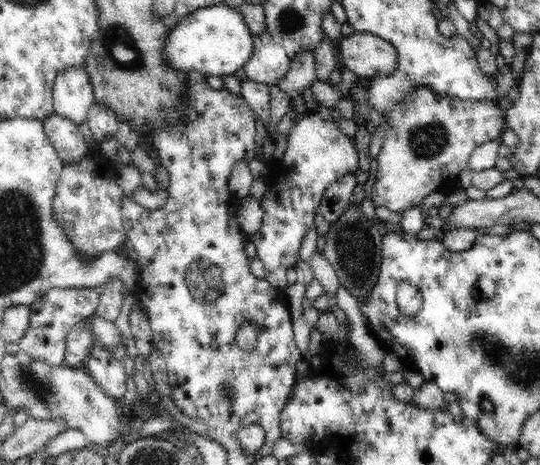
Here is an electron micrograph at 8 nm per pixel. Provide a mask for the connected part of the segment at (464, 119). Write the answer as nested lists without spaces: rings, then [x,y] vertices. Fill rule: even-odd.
[[[427,87],[413,88],[403,102],[393,104],[387,112],[383,112],[383,116],[385,122],[390,124],[390,130],[377,156],[378,168],[371,198],[376,207],[385,206],[393,212],[403,212],[409,206],[417,206],[433,190],[443,188],[443,184],[453,184],[459,173],[467,168],[475,148],[487,142],[500,141],[507,129],[505,110],[495,101],[487,98],[464,101],[441,95]]]

